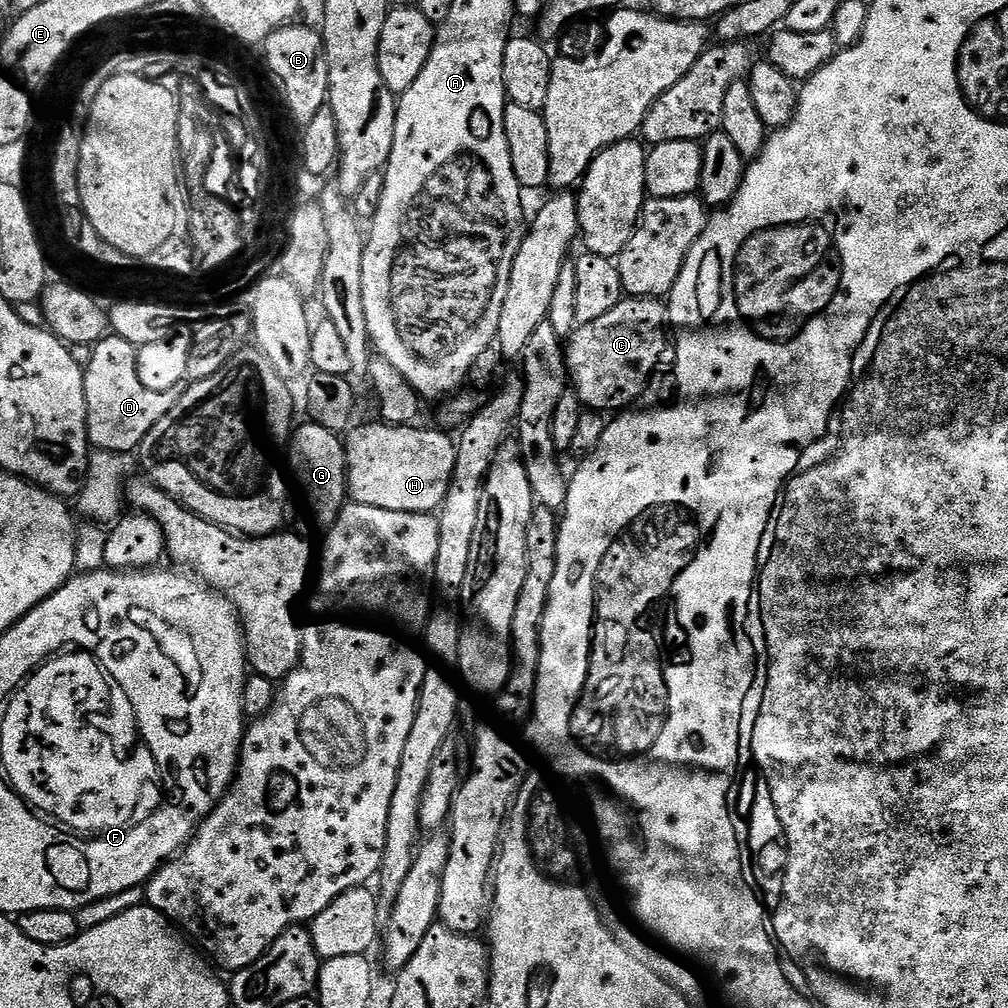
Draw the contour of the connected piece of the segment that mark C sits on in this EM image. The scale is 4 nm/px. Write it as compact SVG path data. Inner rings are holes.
M625 298L602 318L579 325L566 340L566 355L570 388L581 405L605 414L631 409L647 390L656 367L676 359L668 332L668 309L660 298Z

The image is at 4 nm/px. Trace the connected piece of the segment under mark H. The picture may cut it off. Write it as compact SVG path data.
M368 423L353 427L346 436L348 496L357 504L382 510L435 513L450 490L456 440L432 428Z

